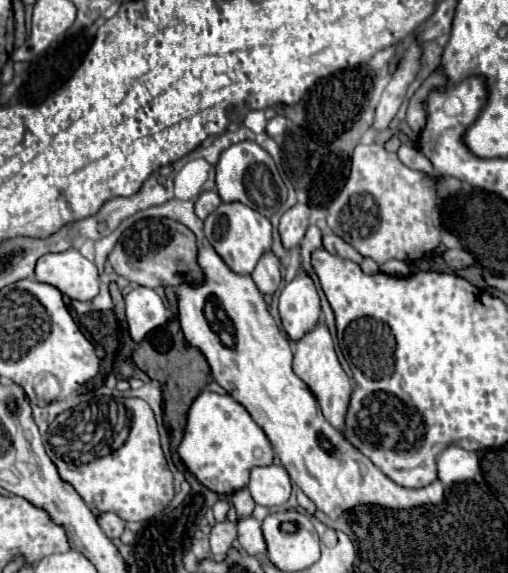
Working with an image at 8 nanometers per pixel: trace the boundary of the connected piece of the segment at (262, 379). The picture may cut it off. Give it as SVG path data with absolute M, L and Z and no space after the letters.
M200 250L198 262L206 274L202 288L182 284L178 294L178 320L186 340L208 360L214 380L238 400L252 420L264 430L292 482L322 510L336 518L360 504L374 504L390 510L440 504L442 482L426 488L402 488L384 476L336 430L322 412L316 412L316 398L308 384L292 370L292 350L276 326L254 280L232 272L216 250Z

